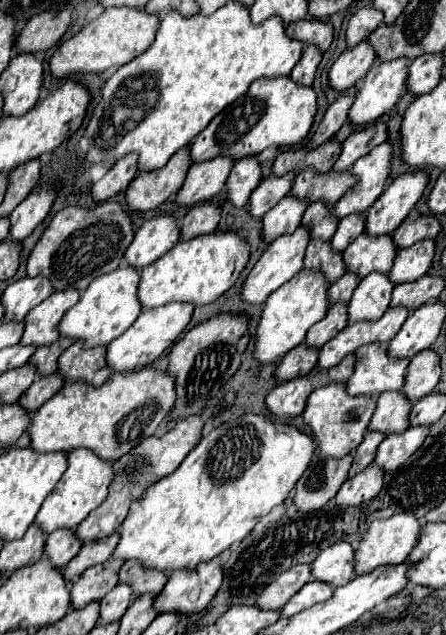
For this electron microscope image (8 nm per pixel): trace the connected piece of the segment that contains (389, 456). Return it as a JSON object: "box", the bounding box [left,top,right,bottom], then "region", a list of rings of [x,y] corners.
{"box":[374,426,428,472],"region":[[[410,426],[402,434],[390,434],[378,446],[374,462],[382,466],[386,472],[400,468],[428,436],[428,426]]]}

